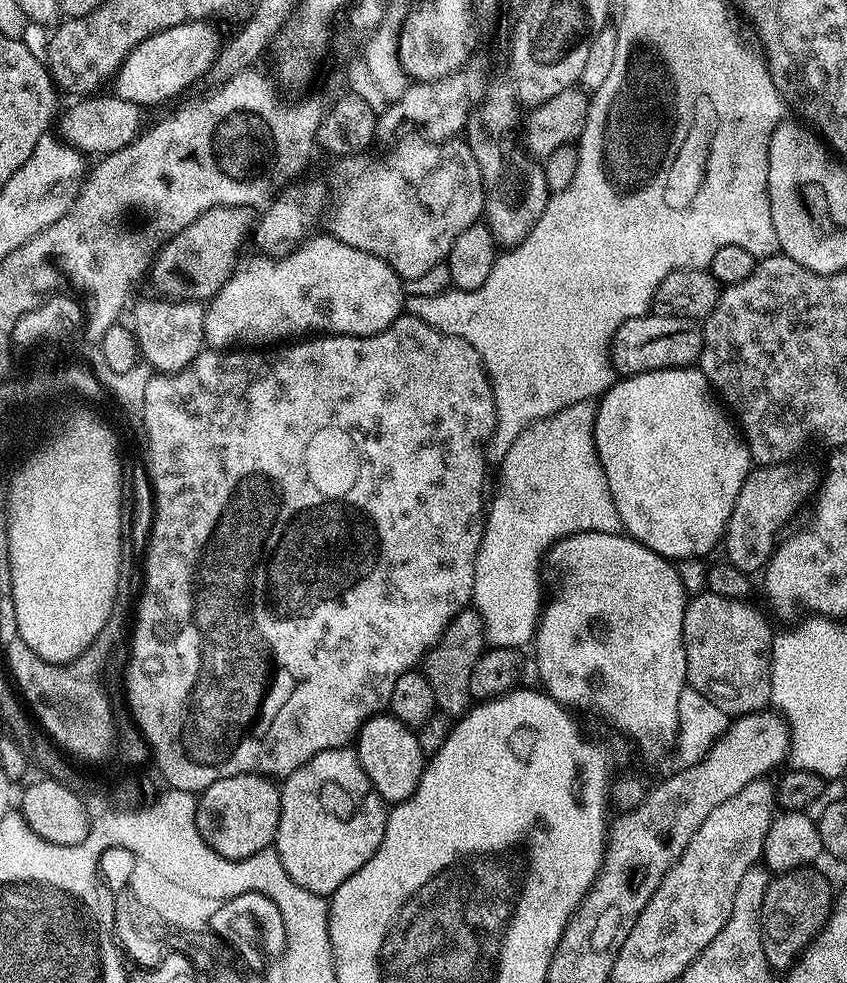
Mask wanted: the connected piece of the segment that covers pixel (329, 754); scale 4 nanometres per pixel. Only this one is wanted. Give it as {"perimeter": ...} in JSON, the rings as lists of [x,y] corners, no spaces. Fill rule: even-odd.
{"perimeter":[[[355,747],[331,748],[283,777],[274,851],[286,874],[290,874],[298,886],[328,898],[338,890],[338,886],[342,886],[342,882],[346,882],[346,878],[350,878],[350,874],[370,862],[378,846],[382,846],[387,821],[386,801],[374,790],[366,770],[362,770]]]}

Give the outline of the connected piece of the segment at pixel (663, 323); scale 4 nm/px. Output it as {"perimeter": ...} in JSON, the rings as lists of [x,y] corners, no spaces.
{"perimeter":[[[649,314],[630,318],[622,322],[622,326],[618,326],[612,339],[610,355],[615,375],[627,378],[663,368],[686,368],[695,365],[700,359],[703,345],[704,333],[697,321]]]}

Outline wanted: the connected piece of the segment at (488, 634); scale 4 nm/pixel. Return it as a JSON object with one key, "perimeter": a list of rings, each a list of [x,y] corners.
{"perimeter":[[[593,401],[578,402],[558,414],[554,414],[545,420],[537,420],[530,424],[528,429],[518,436],[514,446],[506,454],[504,461],[499,464],[500,485],[496,488],[496,497],[491,497],[486,508],[486,519],[484,522],[484,537],[480,543],[480,549],[476,555],[474,566],[474,586],[472,587],[471,603],[474,605],[477,614],[484,623],[484,635],[487,643],[493,648],[515,648],[523,649],[523,644],[531,645],[536,635],[536,625],[540,623],[542,611],[542,561],[545,552],[552,547],[556,541],[563,536],[573,536],[579,532],[597,532],[598,534],[621,535],[624,532],[624,523],[618,514],[618,506],[614,506],[614,498],[610,494],[610,486],[606,482],[606,474],[602,470],[600,460],[596,456],[596,443],[592,441],[592,428],[596,424],[596,404]]]}

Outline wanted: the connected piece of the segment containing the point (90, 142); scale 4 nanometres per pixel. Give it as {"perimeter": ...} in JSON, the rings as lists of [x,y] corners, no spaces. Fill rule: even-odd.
{"perimeter":[[[115,94],[100,95],[77,99],[72,102],[76,104],[70,105],[65,112],[63,109],[58,120],[58,132],[64,143],[81,154],[87,154],[89,157],[92,155],[92,158],[108,156],[114,150],[122,150],[122,146],[130,146],[130,142],[134,142],[142,131],[142,108],[139,105],[124,101]]]}

